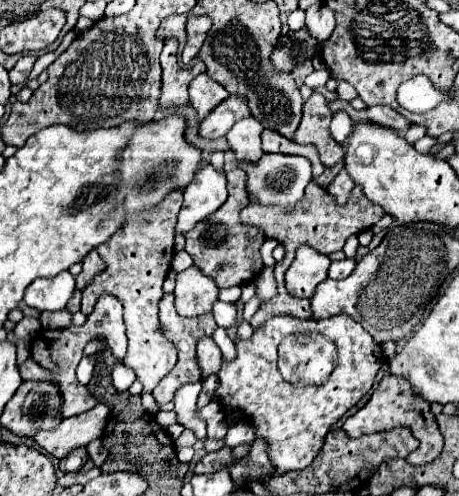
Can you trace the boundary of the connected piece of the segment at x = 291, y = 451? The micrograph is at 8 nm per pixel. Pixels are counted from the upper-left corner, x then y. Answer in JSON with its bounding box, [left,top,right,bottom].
[217,315,385,475]

